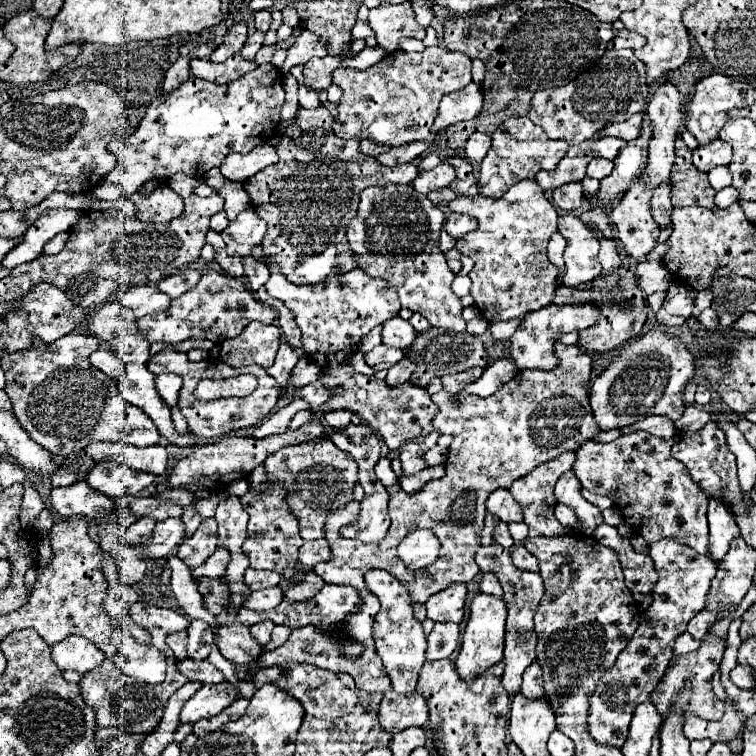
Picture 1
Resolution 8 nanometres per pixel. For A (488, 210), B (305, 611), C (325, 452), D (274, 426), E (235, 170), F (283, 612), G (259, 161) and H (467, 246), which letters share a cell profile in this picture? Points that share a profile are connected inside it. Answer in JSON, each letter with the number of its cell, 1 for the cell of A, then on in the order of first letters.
{"A":1,"B":2,"C":3,"D":4,"E":5,"F":2,"G":5,"H":1}

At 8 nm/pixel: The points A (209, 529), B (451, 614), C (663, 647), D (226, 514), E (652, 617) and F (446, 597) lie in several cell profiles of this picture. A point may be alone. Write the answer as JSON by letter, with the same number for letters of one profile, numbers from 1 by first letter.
{"A":1,"B":2,"C":3,"D":4,"E":3,"F":2}

